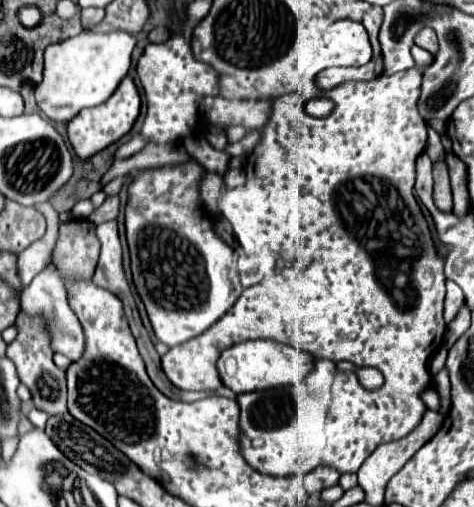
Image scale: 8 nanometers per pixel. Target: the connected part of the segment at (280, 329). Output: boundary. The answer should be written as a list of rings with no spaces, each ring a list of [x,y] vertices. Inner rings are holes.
[[[352,20],[332,22],[322,32],[322,38],[312,44],[310,52],[294,50],[294,58],[290,80],[302,81],[302,90],[274,100],[272,116],[262,130],[262,140],[246,160],[250,164],[246,184],[236,190],[224,190],[218,198],[220,212],[232,224],[237,243],[244,251],[256,251],[258,257],[264,256],[265,262],[273,262],[273,273],[260,284],[244,289],[238,302],[204,334],[170,348],[162,356],[162,368],[168,380],[180,390],[218,390],[222,380],[216,360],[222,350],[258,338],[290,344],[316,358],[330,358],[334,362],[350,360],[356,366],[378,368],[384,372],[384,384],[378,390],[362,388],[358,376],[340,374],[342,388],[338,384],[334,390],[330,420],[308,420],[308,430],[320,422],[320,446],[312,470],[324,465],[340,474],[356,474],[376,446],[400,440],[420,424],[427,409],[420,396],[432,386],[428,358],[438,350],[446,330],[442,318],[444,264],[436,254],[428,224],[412,194],[416,156],[424,151],[427,140],[426,121],[416,110],[422,70],[408,68],[390,76],[381,74],[374,80],[346,82],[328,92],[316,90],[316,74],[324,68],[358,66],[359,59],[366,64],[372,58],[366,28]],[[340,55],[352,56],[338,58],[338,64],[329,62],[334,57],[342,57]],[[316,96],[334,100],[336,108],[328,118],[306,114],[304,104]]]

